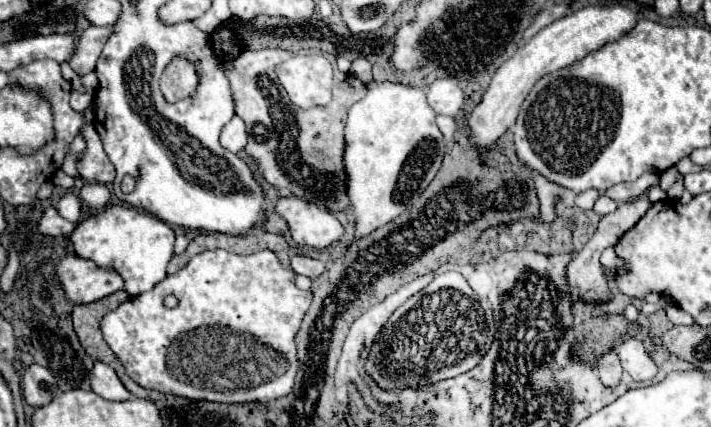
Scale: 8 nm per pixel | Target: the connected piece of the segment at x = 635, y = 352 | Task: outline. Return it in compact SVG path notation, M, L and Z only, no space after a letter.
M635 337L623 341L617 347L617 355L621 359L621 366L624 371L617 387L623 381L638 383L636 379L651 379L651 373L658 371L656 364L653 363L653 359L649 357L647 349L643 347L643 343L637 341Z

